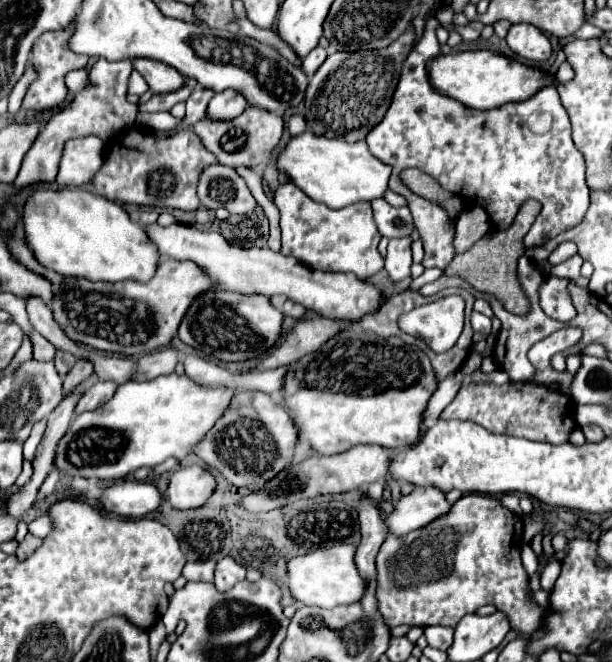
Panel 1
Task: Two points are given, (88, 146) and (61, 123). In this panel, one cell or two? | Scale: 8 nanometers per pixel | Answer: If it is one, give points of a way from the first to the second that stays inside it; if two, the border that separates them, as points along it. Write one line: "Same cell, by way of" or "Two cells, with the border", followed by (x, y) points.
Two cells, with the border (56, 180), (63, 149), (67, 141), (86, 137), (87, 135), (96, 135), (100, 137), (102, 143)

